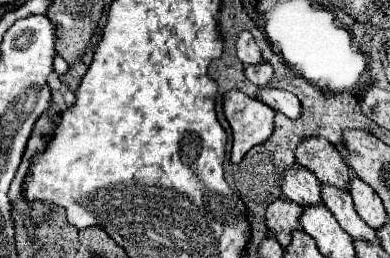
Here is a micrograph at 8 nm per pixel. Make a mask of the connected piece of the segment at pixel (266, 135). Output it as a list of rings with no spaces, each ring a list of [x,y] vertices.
[[[242,91],[224,95],[224,115],[232,127],[232,163],[238,163],[254,145],[266,143],[274,133],[274,111]]]

